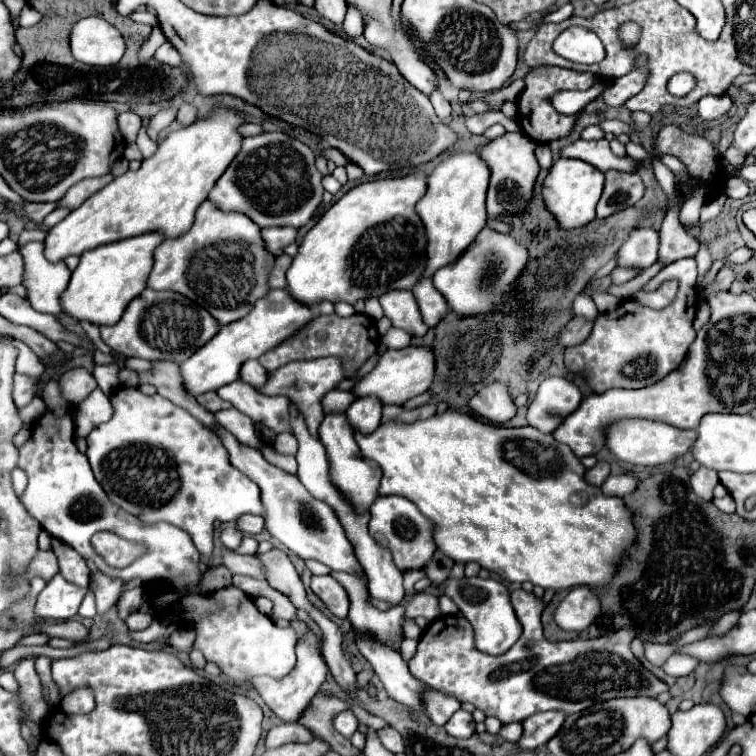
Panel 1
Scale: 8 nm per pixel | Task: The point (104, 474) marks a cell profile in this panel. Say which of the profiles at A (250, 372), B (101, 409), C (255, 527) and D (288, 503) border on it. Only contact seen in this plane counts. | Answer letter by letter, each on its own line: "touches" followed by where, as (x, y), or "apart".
A: apart
B: touches (105, 421)
C: touches (247, 513)
D: touches (240, 470)

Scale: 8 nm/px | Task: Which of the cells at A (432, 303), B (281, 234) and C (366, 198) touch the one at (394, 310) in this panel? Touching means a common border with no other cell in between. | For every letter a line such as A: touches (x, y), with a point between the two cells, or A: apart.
A: touches (418, 310)
B: apart
C: touches (394, 290)

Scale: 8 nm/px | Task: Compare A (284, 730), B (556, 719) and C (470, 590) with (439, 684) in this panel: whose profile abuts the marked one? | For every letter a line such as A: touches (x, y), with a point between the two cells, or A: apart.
A: apart
B: touches (545, 711)
C: touches (489, 653)

